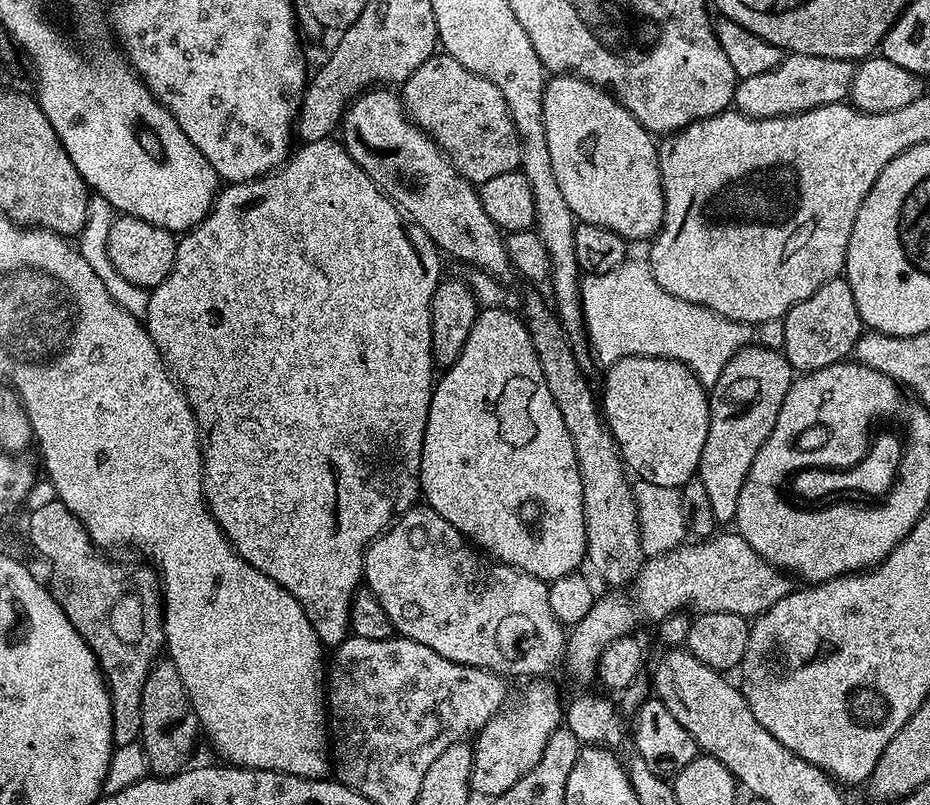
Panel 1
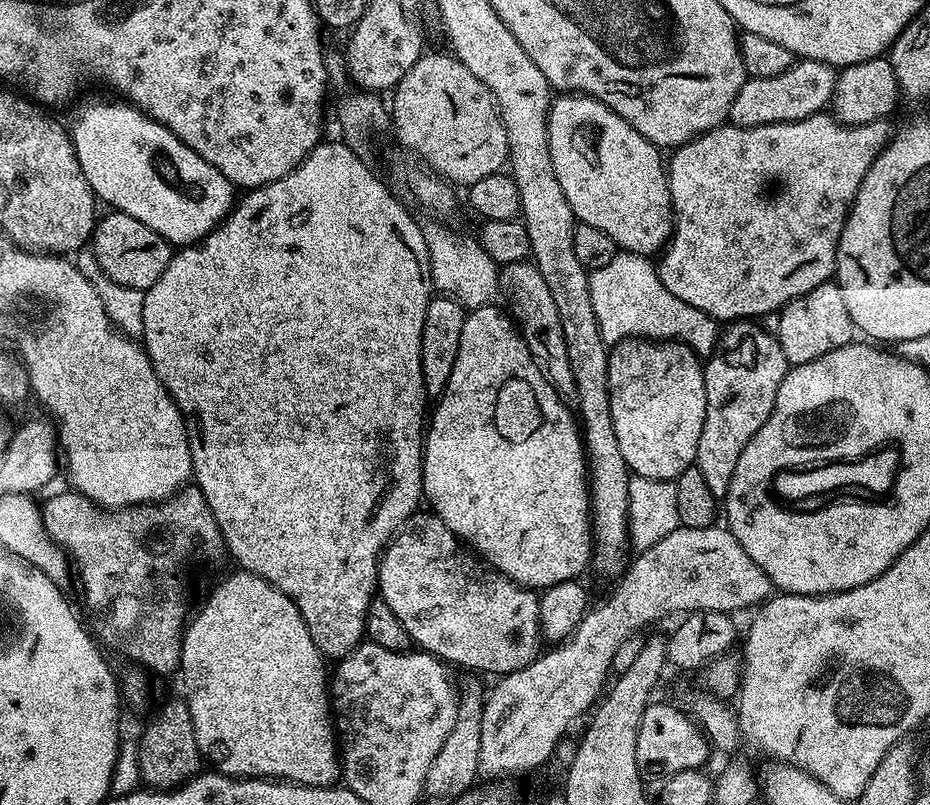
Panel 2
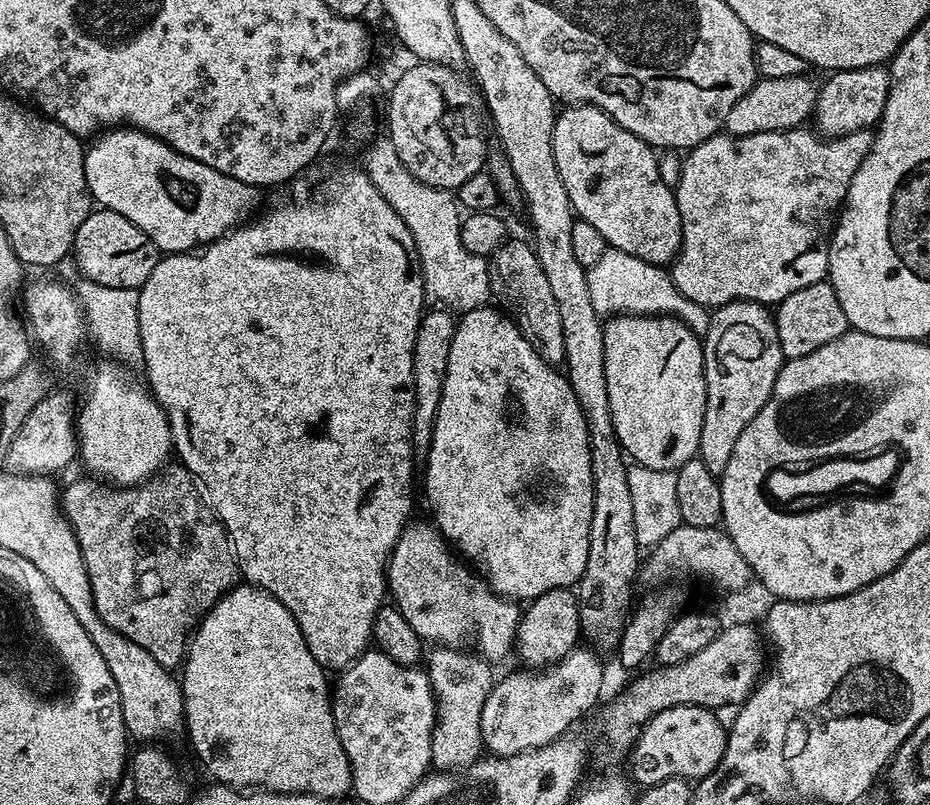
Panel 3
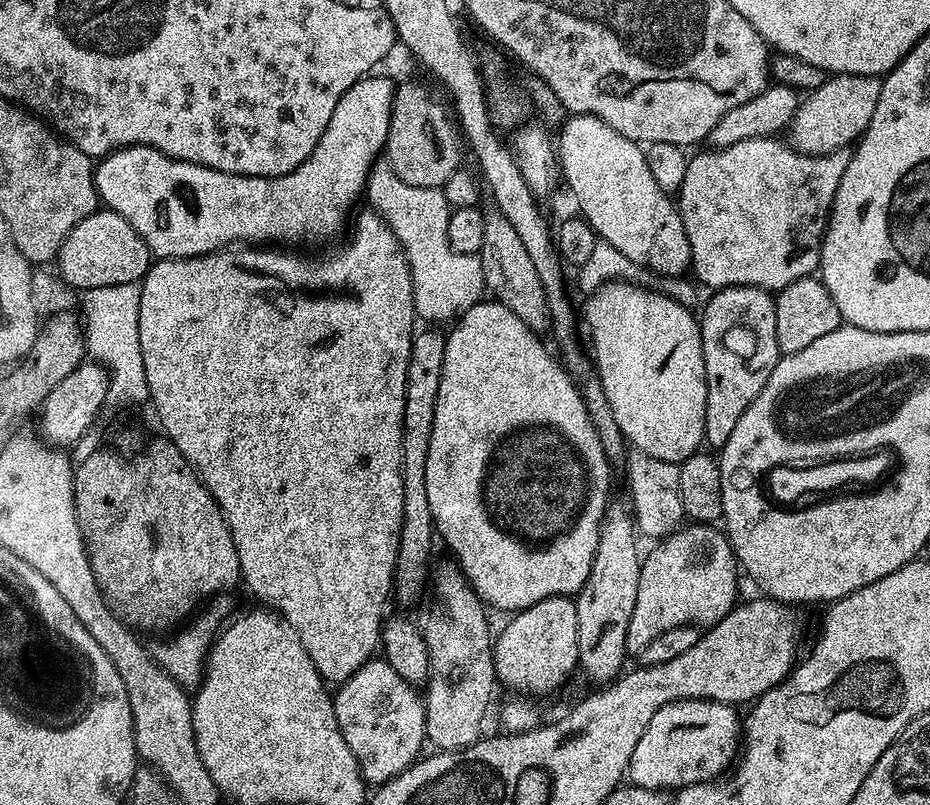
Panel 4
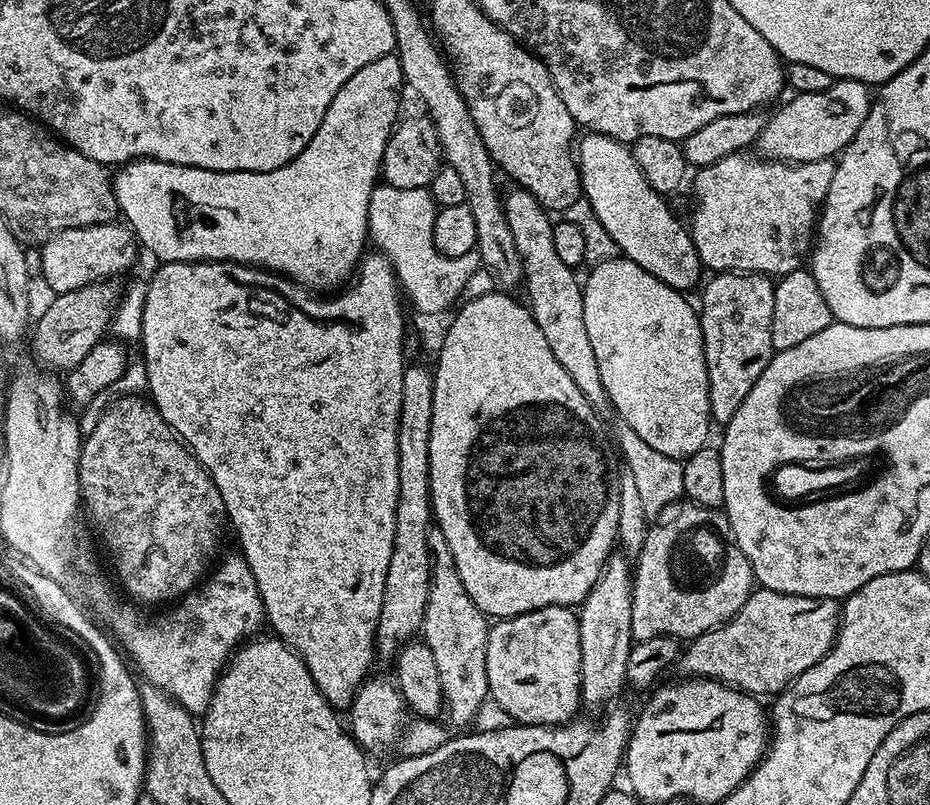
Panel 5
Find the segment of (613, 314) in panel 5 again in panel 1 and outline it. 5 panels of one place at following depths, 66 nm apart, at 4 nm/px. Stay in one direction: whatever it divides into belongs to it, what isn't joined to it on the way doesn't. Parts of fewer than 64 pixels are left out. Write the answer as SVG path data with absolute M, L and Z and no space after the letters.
M627 356L614 362L607 372L604 398L602 394L602 415L620 448L620 456L625 465L633 473L636 471L635 475L646 482L683 488L687 480L697 475L702 446L706 446L706 434L710 426L708 392L685 364L657 356Z

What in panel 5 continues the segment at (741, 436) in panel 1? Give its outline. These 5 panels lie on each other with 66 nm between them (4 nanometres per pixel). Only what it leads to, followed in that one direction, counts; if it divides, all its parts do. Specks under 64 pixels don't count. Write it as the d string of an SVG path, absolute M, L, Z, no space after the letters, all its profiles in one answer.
M717 272L707 280L700 304L698 300L698 311L710 386L710 410L713 421L723 426L734 418L746 394L750 394L754 382L758 382L762 370L772 361L770 326L774 322L776 286L773 277L763 276L761 272Z

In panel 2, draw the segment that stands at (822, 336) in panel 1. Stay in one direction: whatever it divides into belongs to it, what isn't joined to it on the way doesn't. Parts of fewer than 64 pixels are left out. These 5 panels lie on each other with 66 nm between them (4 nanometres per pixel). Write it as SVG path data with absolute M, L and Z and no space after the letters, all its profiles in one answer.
M835 282L814 286L814 290L794 298L780 309L775 320L774 335L789 365L814 362L814 358L822 358L822 354L830 354L832 350L853 343L855 336L852 335L858 332L842 298L842 290Z

